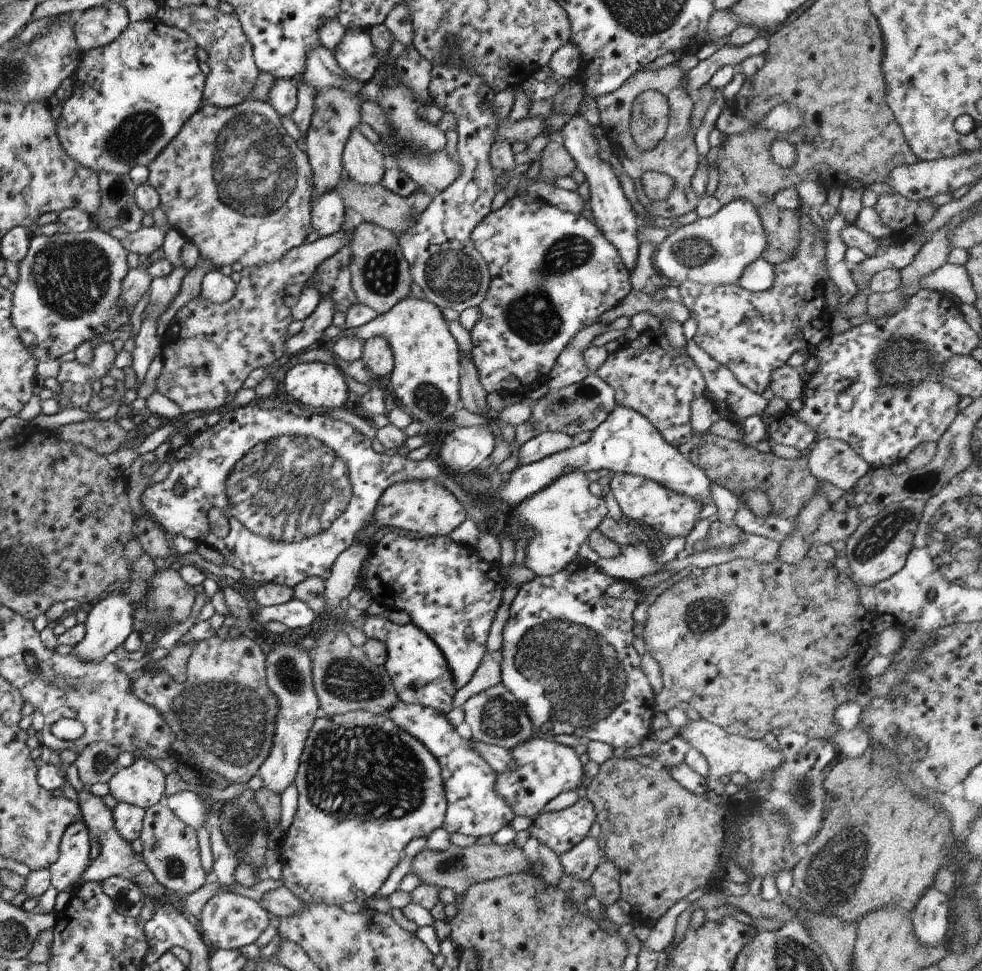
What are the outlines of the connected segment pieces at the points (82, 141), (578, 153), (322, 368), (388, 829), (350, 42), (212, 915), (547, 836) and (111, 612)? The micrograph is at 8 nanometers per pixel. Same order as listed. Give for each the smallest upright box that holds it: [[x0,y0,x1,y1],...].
[[55,19,205,176],[558,113,640,271],[283,363,348,410],[275,710,447,907],[332,27,379,83],[197,892,269,950],[527,796,595,858],[70,593,133,662]]

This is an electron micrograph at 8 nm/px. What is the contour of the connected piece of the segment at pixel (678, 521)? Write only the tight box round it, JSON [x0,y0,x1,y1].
[608,473,704,540]

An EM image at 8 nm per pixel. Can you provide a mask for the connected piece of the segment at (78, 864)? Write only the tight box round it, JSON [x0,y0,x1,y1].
[48,821,91,895]

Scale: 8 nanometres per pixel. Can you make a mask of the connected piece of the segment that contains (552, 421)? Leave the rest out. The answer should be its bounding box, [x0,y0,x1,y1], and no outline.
[513,373,615,448]

